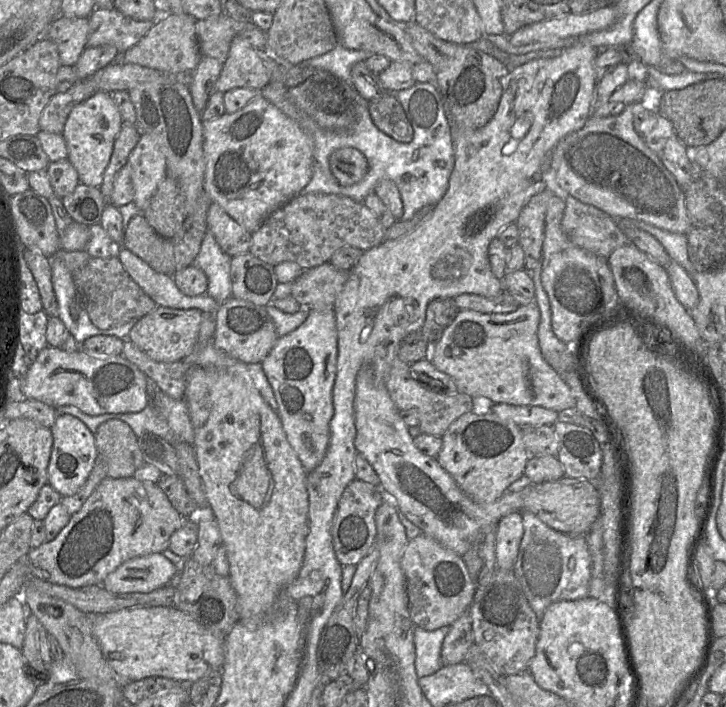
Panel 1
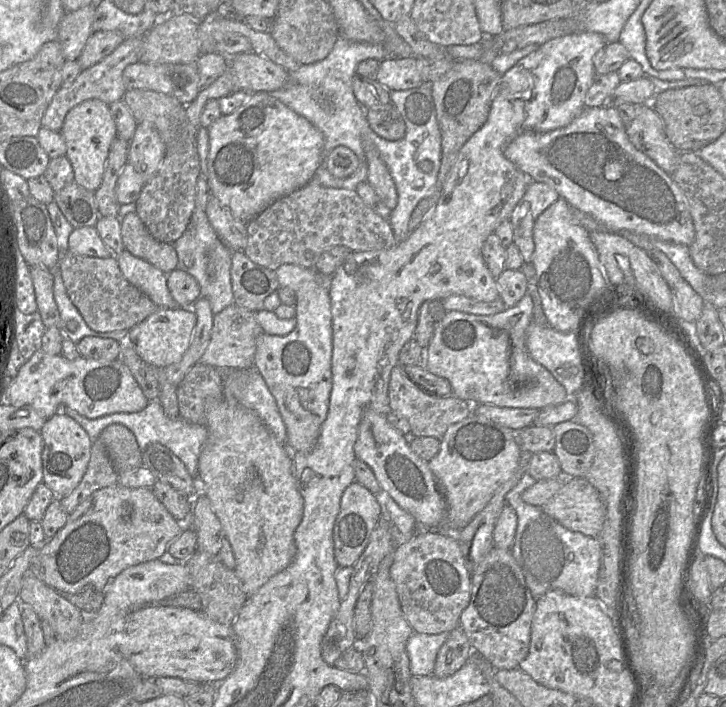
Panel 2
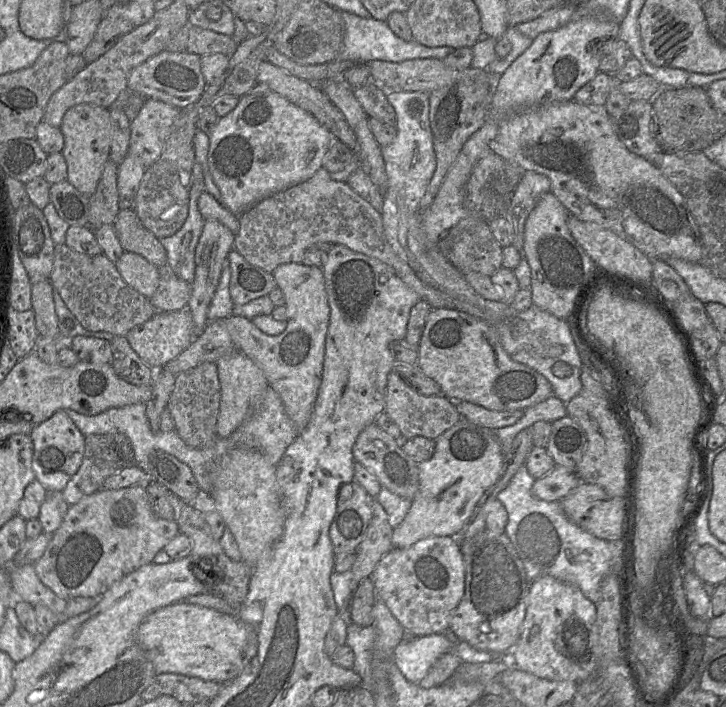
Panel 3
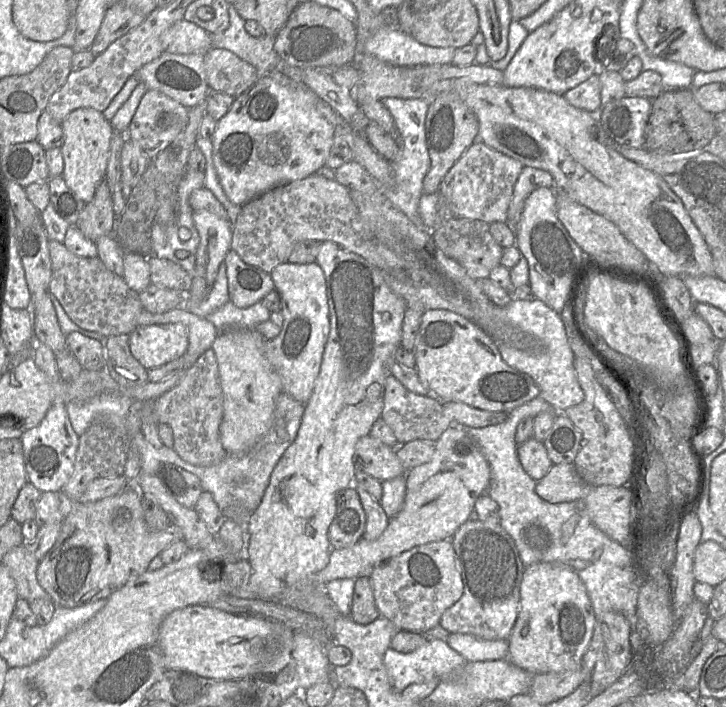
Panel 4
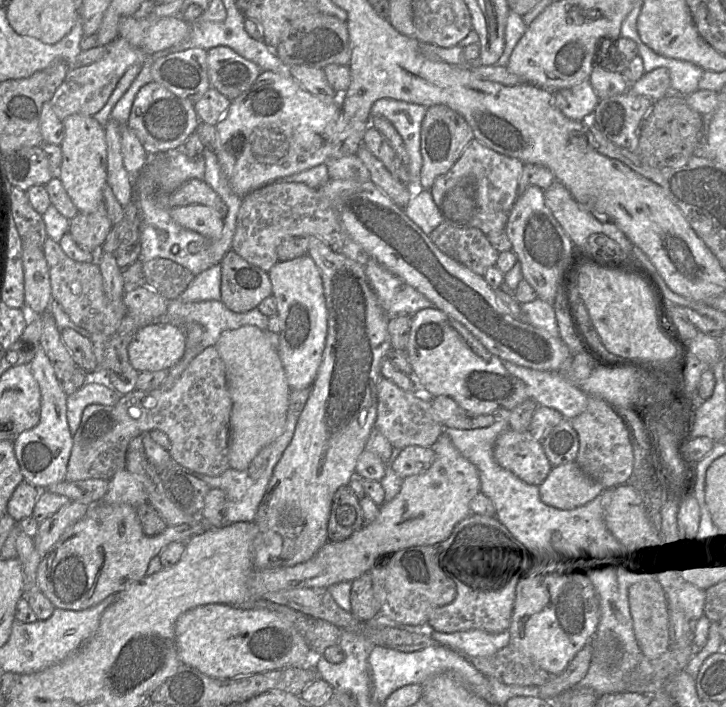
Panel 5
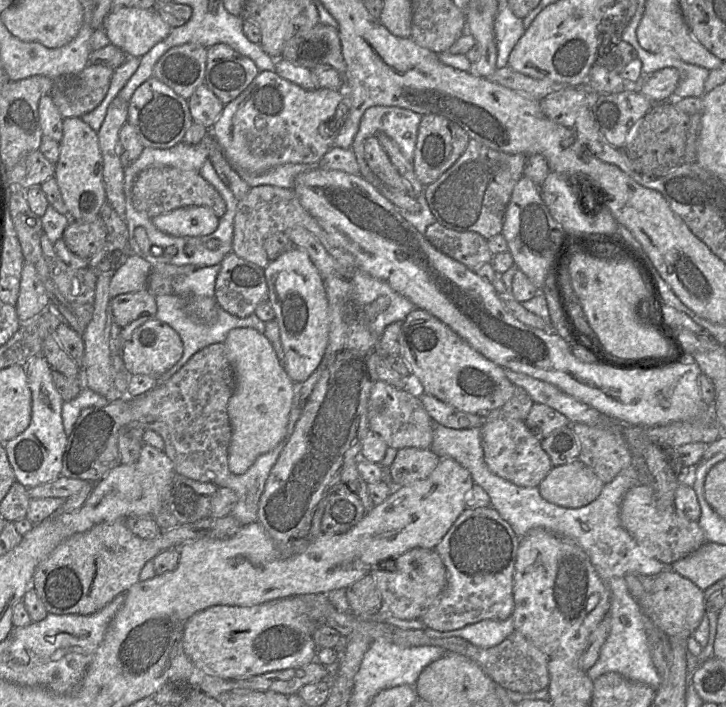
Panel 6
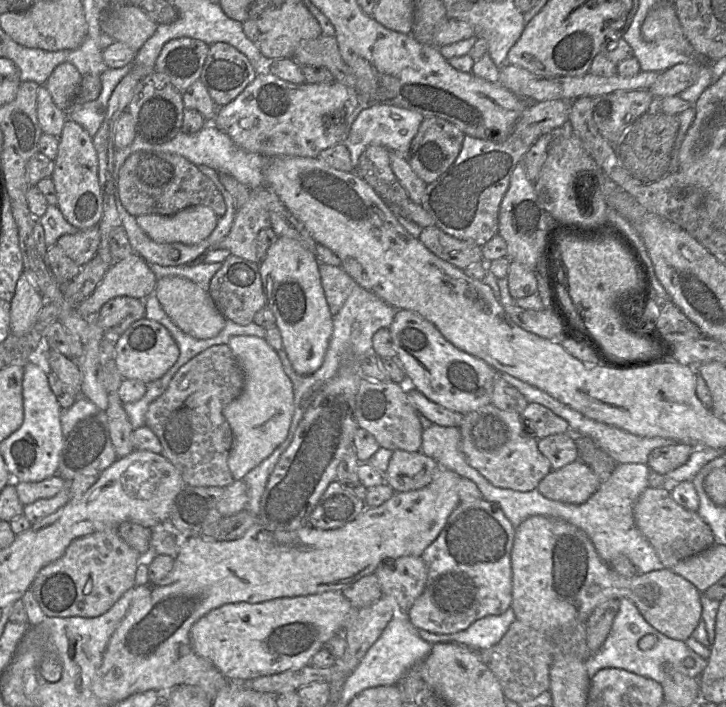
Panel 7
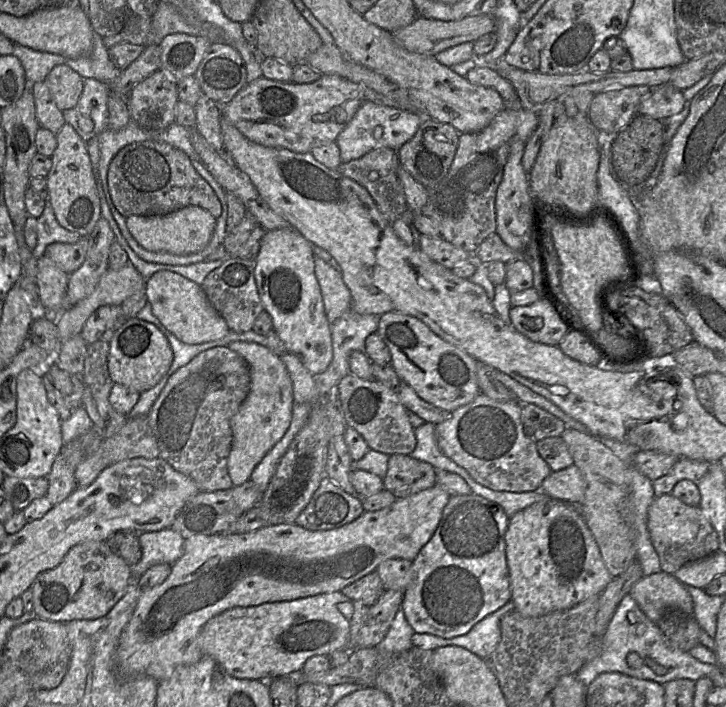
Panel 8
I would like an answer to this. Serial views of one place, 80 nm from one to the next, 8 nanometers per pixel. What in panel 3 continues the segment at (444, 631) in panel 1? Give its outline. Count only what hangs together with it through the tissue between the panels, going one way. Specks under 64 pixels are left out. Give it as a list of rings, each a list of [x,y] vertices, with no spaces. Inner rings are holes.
[[[443,634],[405,638],[392,654],[393,664],[411,683],[422,680],[442,655],[453,650]]]

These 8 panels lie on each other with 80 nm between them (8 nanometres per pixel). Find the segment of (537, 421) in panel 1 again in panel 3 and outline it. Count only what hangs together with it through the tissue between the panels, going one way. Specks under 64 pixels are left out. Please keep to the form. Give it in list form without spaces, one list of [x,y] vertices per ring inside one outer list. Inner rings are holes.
[[[456,401],[455,405],[462,419],[491,430],[513,425],[524,415],[524,410],[495,411],[467,401]]]

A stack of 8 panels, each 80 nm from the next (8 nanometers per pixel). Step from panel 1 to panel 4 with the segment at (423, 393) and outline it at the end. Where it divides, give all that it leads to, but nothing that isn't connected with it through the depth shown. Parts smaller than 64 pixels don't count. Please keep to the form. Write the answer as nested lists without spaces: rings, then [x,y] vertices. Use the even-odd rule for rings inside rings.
[[[388,375],[385,380],[384,407],[380,417],[392,429],[397,441],[403,444],[417,439],[436,442],[454,423],[445,415],[441,400],[433,395],[409,391],[393,375]]]

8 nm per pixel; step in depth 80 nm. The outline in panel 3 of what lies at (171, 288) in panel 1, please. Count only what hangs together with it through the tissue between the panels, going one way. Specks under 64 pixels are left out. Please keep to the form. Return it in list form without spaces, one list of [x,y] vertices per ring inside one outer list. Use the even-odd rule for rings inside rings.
[[[124,251],[115,264],[128,285],[148,299],[154,295],[161,280],[158,267],[142,255],[129,251]]]

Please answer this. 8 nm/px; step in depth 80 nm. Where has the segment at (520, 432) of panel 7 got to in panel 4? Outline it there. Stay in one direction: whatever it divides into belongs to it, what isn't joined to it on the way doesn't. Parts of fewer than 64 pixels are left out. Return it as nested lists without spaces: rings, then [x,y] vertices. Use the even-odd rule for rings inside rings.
[[[533,437],[518,445],[516,453],[524,471],[535,481],[541,480],[553,466],[543,442]]]

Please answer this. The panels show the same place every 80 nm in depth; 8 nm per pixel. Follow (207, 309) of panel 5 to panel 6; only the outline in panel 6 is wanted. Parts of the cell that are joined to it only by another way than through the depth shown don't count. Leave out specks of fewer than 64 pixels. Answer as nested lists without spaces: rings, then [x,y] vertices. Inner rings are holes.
[[[176,294],[156,296],[157,313],[155,319],[165,322],[169,326],[171,326],[180,335],[184,346],[184,351],[181,359],[166,373],[157,377],[157,385],[164,383],[172,376],[174,376],[177,372],[179,372],[188,362],[188,360],[200,350],[211,344],[221,342],[223,343],[226,340],[229,331],[231,331],[232,329],[251,327],[256,329],[260,333],[265,332],[266,323],[259,319],[255,313],[249,315],[248,317],[240,318],[228,313],[227,311],[219,307],[219,305],[216,322],[212,325],[203,324],[199,321],[194,320],[190,315],[188,299],[189,297],[181,297]]]

